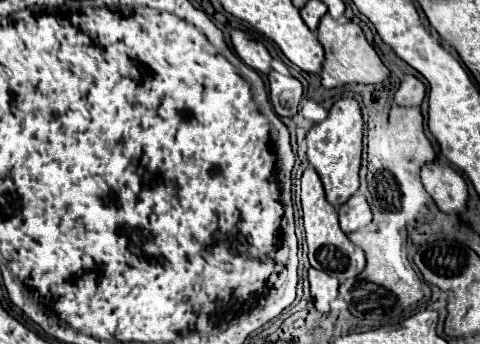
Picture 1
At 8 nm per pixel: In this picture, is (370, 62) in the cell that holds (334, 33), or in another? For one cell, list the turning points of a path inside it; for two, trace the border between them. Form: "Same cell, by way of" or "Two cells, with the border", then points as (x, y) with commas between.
Same cell, by way of (344, 56)

